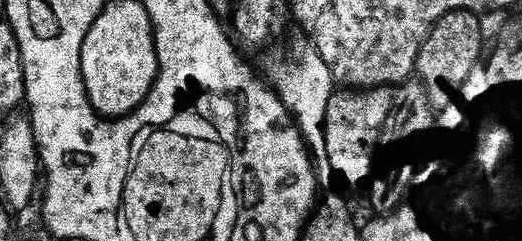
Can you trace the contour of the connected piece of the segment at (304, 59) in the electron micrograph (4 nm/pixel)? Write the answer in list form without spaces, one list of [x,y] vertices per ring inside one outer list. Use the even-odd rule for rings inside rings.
[[[295,33],[290,39],[290,55],[278,55],[266,71],[268,82],[282,99],[282,104],[290,110],[294,124],[306,143],[310,153],[310,162],[314,165],[314,177],[323,188],[330,189],[336,183],[336,173],[332,169],[332,161],[328,161],[328,149],[324,149],[324,109],[328,109],[328,97],[336,90],[336,84],[328,65],[316,53],[309,39],[301,33]]]

